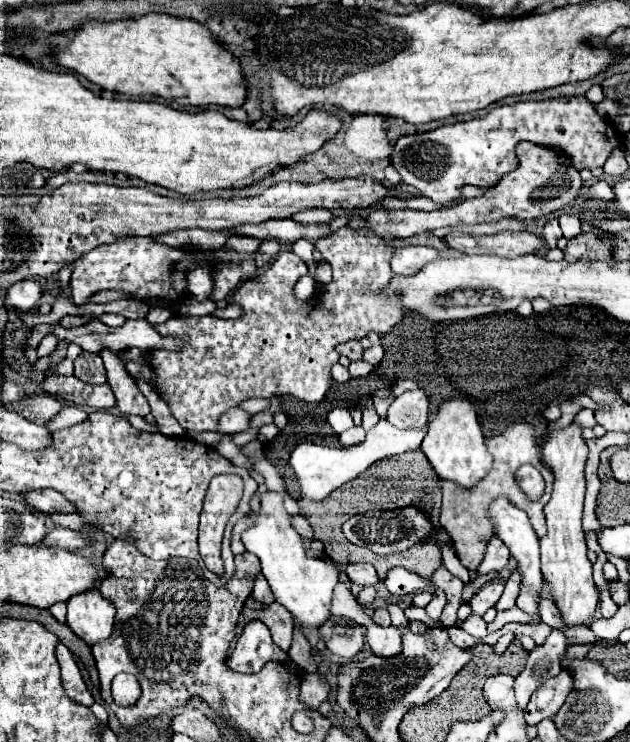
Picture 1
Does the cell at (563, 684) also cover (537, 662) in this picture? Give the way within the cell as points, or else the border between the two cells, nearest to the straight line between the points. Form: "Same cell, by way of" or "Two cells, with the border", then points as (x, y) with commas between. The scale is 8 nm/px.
Two cells, with the border (523, 711), (525, 711), (531, 696), (534, 695), (537, 688), (540, 688), (545, 680), (558, 676), (562, 667)

